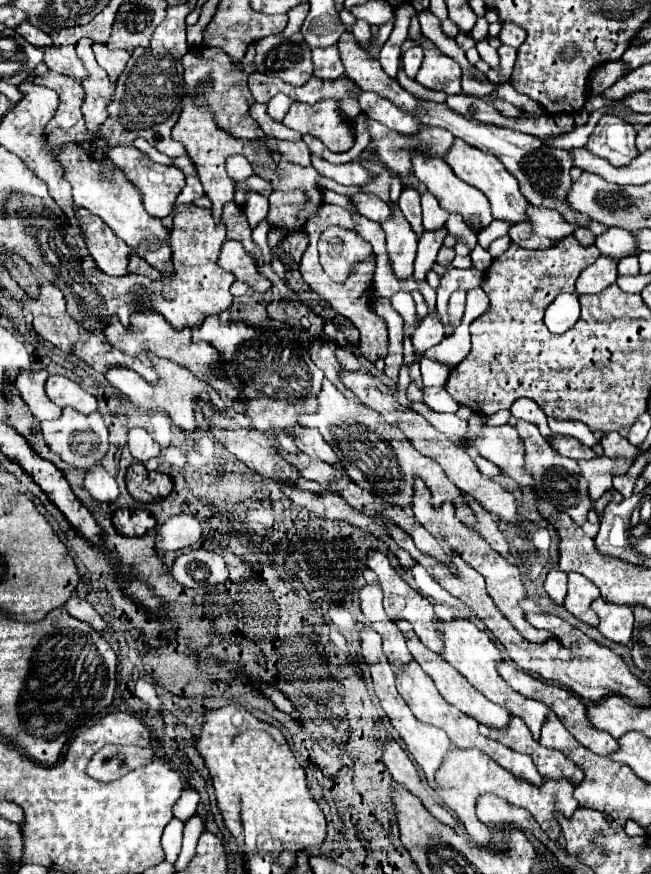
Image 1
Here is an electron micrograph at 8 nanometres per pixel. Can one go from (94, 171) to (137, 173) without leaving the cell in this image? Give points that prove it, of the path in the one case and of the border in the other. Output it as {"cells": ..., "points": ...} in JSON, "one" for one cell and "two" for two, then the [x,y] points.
{"cells":"two","points":[[107,162],[114,163],[118,168],[121,168],[126,173],[129,183],[132,183],[142,193],[146,212],[162,219]]}

